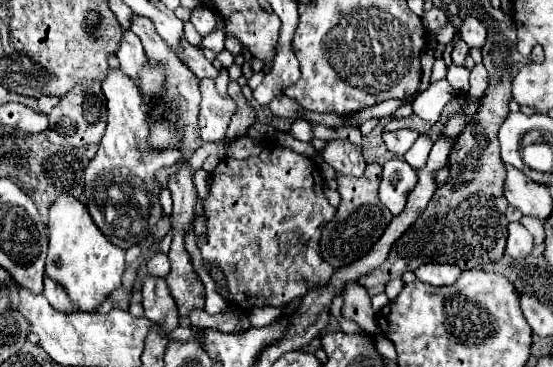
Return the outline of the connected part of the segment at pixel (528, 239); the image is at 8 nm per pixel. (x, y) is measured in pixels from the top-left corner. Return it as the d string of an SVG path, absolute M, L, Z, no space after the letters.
M510 222L508 224L508 240L506 240L506 254L512 258L528 256L532 252L532 236L526 232L526 228L520 222Z

